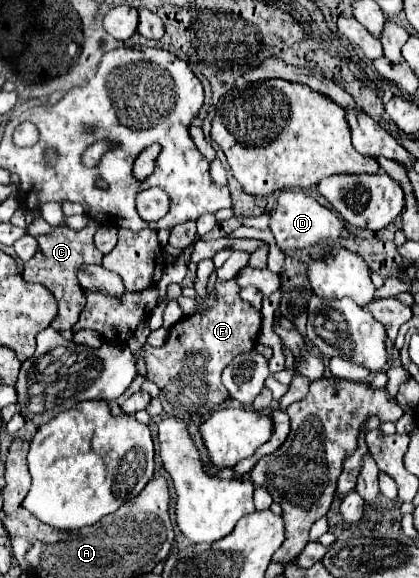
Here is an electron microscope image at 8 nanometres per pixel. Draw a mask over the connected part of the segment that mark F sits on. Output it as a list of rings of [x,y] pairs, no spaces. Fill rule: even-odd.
[[[235,279],[215,281],[213,291],[217,297],[215,305],[201,315],[191,315],[175,323],[169,329],[163,347],[149,347],[139,343],[135,337],[131,337],[127,343],[135,355],[145,359],[147,379],[159,385],[159,399],[163,403],[165,415],[183,421],[189,421],[191,415],[207,415],[229,399],[229,393],[221,382],[221,372],[237,354],[253,348],[261,329],[261,313],[239,297],[241,287]],[[203,383],[207,385],[207,401]]]

